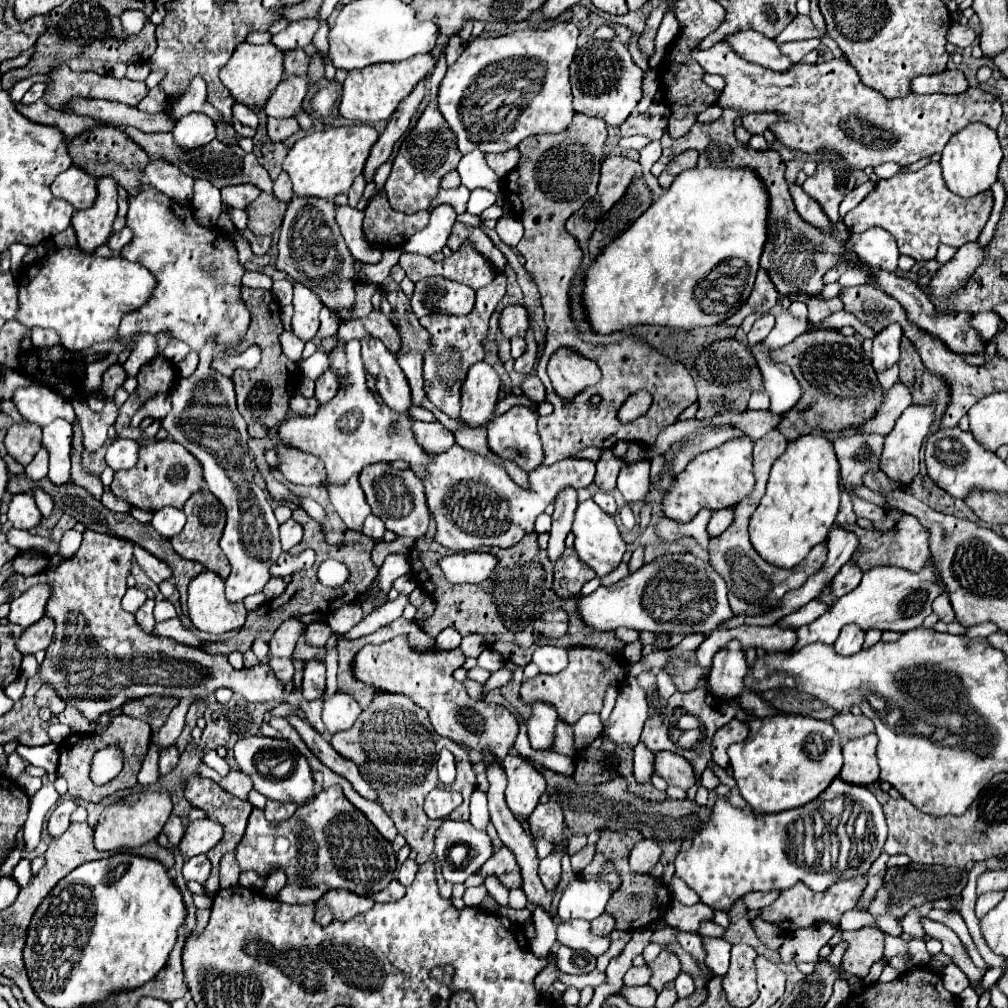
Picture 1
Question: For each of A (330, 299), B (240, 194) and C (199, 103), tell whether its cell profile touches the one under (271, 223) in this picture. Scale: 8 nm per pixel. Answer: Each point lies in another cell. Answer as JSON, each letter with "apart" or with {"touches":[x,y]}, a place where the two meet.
{"A":{"touches":[284,216]},"B":{"touches":[252,200]},"C":"apart"}

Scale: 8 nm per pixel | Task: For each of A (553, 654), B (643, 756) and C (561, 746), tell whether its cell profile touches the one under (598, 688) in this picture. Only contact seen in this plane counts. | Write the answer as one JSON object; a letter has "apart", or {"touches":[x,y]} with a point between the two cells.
{"A":{"touches":[559,671]},"B":"apart","C":{"touches":[565,722]}}

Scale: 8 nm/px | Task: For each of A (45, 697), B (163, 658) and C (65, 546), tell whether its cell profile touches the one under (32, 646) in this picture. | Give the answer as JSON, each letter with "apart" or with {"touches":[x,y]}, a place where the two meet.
{"A":"apart","B":{"touches":[54,629]},"C":"apart"}

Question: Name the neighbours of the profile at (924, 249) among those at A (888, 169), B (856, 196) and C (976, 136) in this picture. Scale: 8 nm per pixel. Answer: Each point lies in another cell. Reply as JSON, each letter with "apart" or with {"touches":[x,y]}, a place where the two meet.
{"A":{"touches":[890,177]},"B":{"touches":[860,202]},"C":{"touches":[952,191]}}

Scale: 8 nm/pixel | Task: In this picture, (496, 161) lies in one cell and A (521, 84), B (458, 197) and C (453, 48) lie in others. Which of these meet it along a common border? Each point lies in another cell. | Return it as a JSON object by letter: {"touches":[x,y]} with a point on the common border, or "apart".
{"A":{"touches":[500,152]},"B":"apart","C":"apart"}

